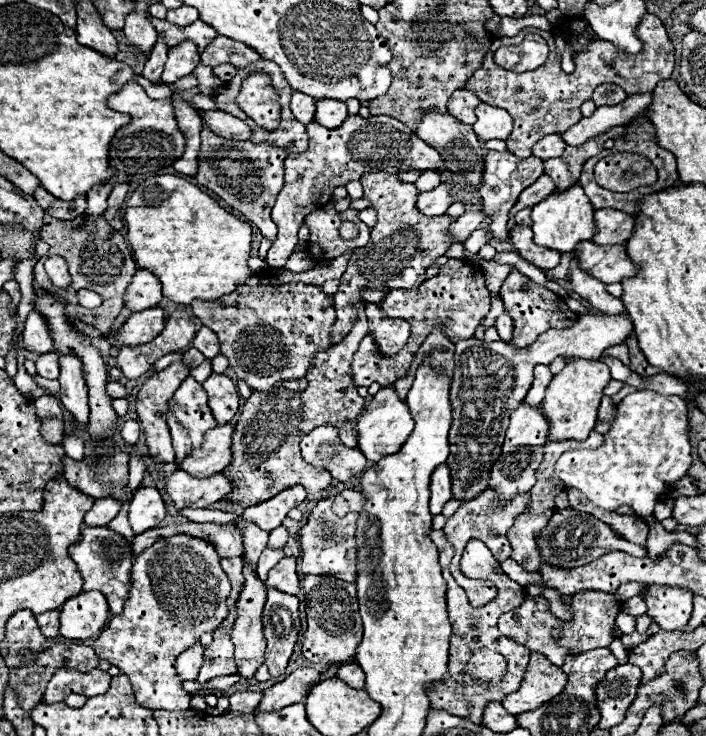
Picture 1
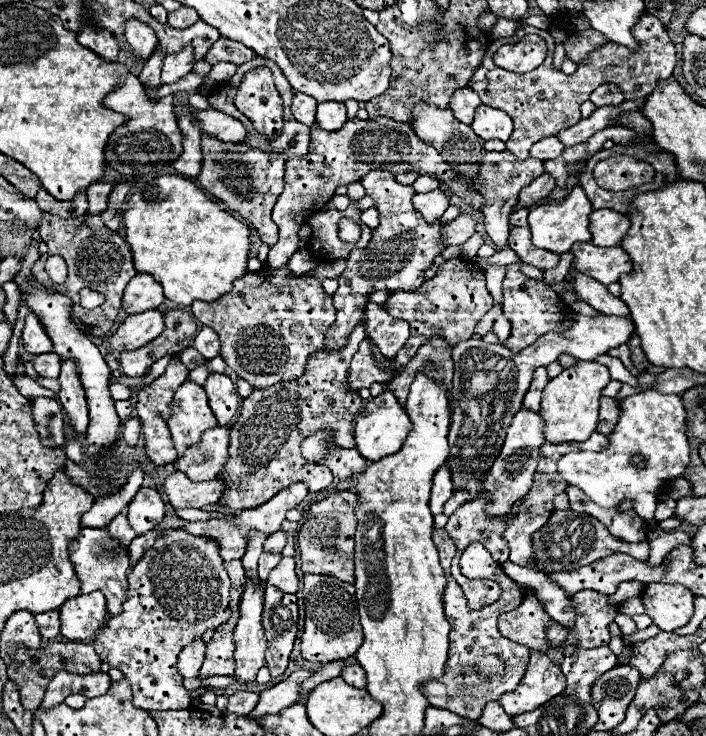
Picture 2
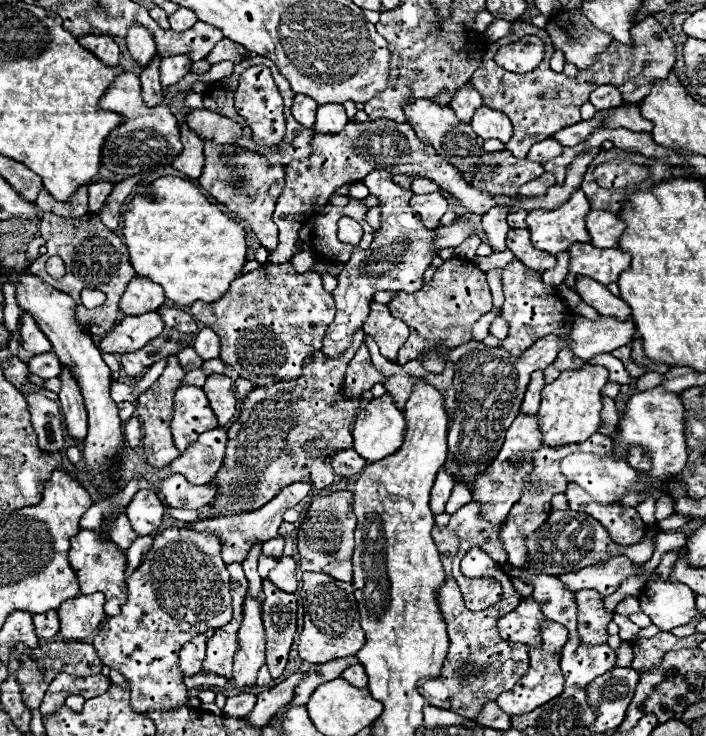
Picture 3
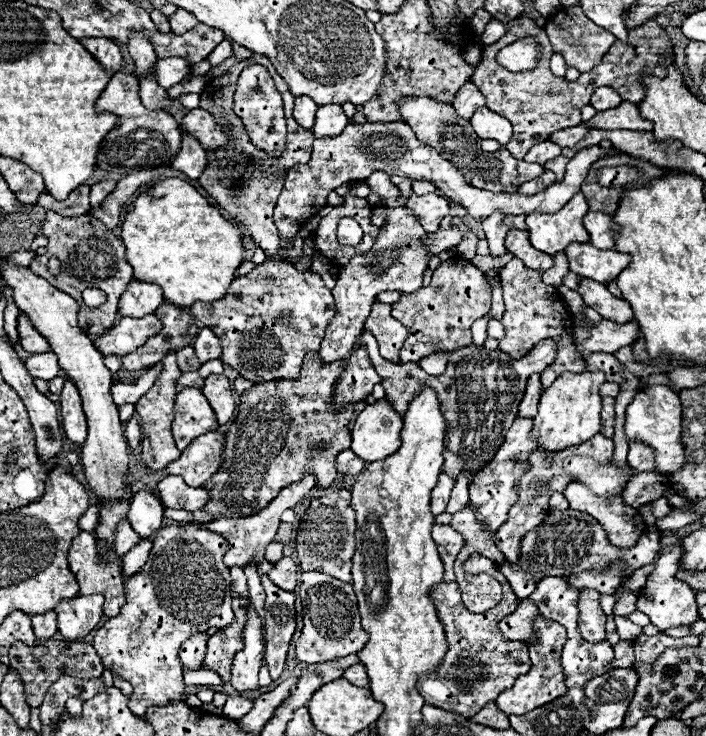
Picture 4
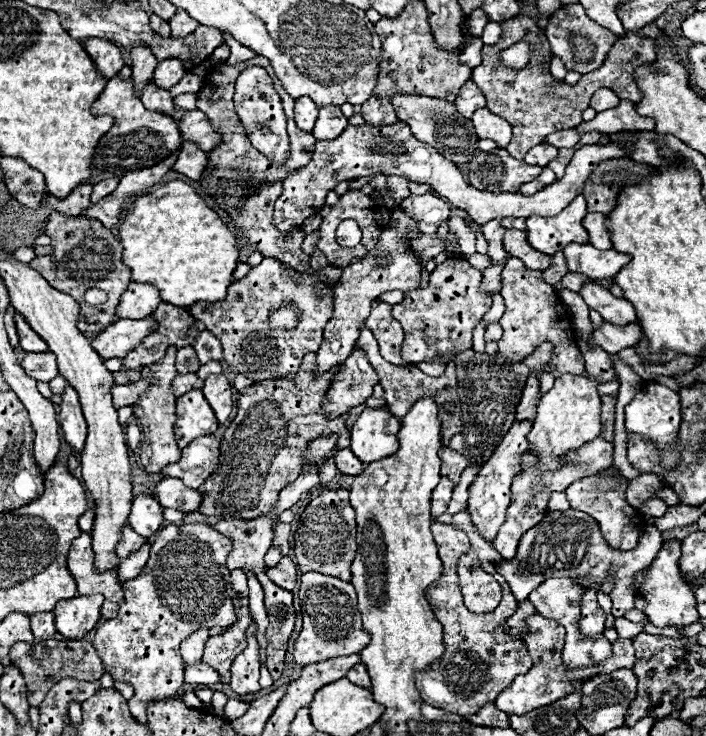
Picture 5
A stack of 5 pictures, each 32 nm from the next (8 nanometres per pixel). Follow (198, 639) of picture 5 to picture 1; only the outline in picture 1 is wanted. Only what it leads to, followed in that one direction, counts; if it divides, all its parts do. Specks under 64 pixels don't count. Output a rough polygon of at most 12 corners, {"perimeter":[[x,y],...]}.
{"perimeter":[[198,642],[178,656],[182,680],[198,676],[204,646]]}

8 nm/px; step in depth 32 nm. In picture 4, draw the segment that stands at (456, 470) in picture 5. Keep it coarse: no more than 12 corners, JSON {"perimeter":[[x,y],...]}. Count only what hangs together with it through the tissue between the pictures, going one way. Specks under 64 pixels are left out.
{"perimeter":[[444,450],[442,472],[452,480],[464,470],[464,460],[456,452]]}

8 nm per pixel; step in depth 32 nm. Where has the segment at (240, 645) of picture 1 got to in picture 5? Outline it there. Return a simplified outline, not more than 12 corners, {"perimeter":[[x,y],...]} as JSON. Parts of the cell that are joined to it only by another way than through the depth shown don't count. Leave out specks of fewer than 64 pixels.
{"perimeter":[[256,624],[248,648],[232,664],[232,690],[240,696],[260,690]]}

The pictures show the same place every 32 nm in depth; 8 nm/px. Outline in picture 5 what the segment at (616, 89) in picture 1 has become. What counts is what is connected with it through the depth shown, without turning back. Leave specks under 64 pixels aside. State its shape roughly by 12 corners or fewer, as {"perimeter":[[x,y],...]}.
{"perimeter":[[600,88],[590,100],[596,112],[614,108],[620,98],[612,90]]}

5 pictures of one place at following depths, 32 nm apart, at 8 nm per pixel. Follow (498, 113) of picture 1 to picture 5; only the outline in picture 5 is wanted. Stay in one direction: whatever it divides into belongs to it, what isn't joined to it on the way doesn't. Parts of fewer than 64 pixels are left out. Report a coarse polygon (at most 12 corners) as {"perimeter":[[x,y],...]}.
{"perimeter":[[478,108],[472,116],[478,138],[508,146],[512,128],[504,118]]}

